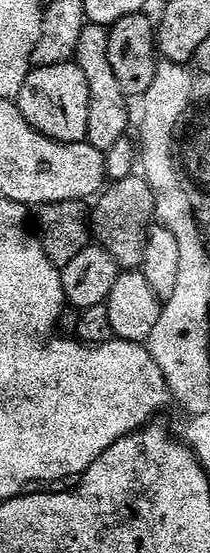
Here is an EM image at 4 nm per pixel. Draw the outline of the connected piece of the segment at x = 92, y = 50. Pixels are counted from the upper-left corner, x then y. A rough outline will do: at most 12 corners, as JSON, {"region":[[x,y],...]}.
{"region":[[85,21],[74,61],[86,76],[86,141],[105,151],[128,131],[128,102]]}

